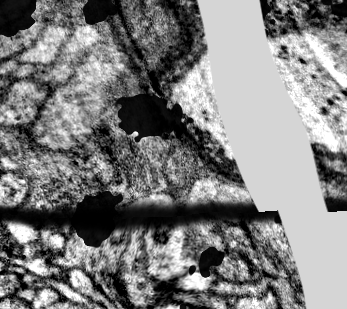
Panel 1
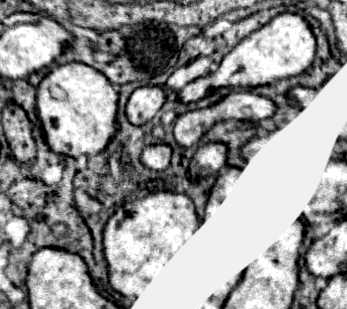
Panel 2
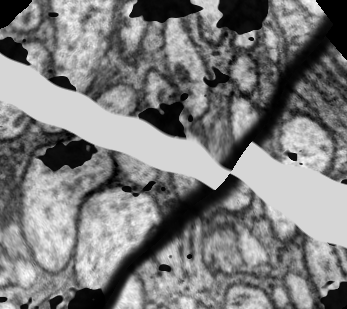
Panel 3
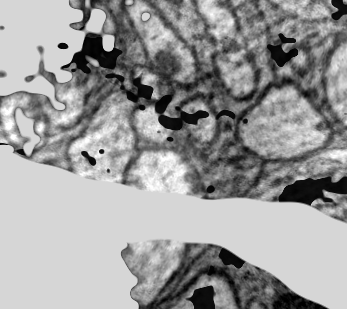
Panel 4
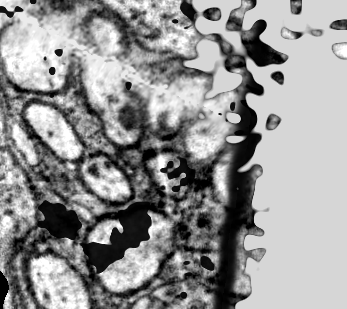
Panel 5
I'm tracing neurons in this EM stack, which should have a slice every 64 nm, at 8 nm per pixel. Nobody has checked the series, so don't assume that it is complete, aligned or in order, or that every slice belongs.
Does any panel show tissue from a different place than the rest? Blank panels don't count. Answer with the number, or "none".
1

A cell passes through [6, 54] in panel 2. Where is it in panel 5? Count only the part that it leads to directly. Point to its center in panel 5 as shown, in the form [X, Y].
[57, 286]

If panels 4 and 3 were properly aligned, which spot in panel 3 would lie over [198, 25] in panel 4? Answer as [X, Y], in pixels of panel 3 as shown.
[224, 55]

